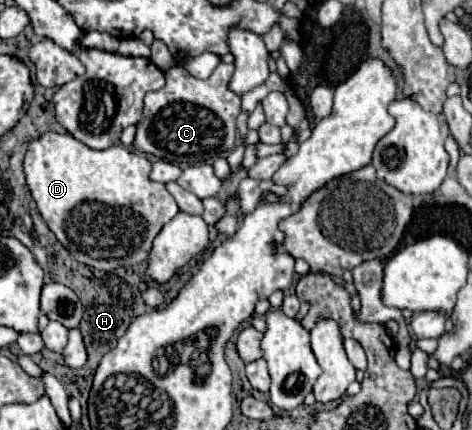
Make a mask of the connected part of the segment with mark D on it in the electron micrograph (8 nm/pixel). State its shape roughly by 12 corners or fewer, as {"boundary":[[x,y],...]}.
{"boundary":[[30,142],[44,222],[78,262],[144,262],[180,212],[144,154]]}

